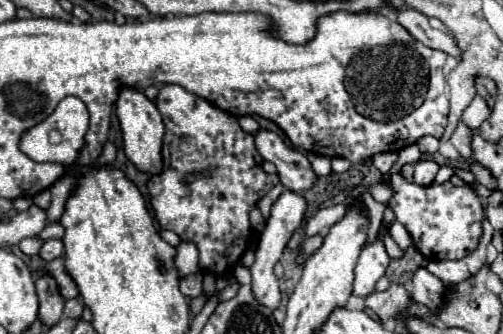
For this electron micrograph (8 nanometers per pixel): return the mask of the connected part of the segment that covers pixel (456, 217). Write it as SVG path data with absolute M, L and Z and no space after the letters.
M416 144L405 146L398 152L398 159L389 172L389 186L371 186L371 196L391 208L395 218L407 228L413 238L415 248L427 260L459 260L477 248L481 238L481 222L483 222L483 206L481 198L465 186L445 184L429 184L419 186L415 182L407 182L401 174L401 168L408 163L419 161L422 153Z

